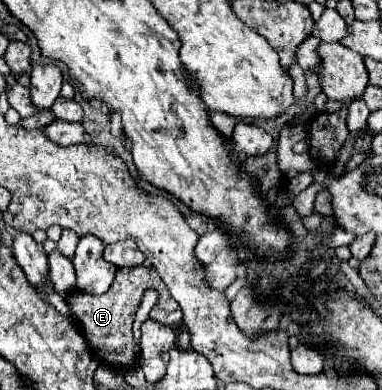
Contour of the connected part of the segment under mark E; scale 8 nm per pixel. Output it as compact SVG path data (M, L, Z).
M121 267L117 269L117 275L115 275L115 281L113 285L109 287L107 293L103 295L89 295L85 291L79 291L79 289L73 289L67 297L67 303L69 303L69 309L73 311L73 317L77 317L77 325L87 341L87 345L91 347L93 351L93 357L97 359L99 365L105 365L107 369L113 369L113 371L129 371L129 369L135 369L137 365L137 357L139 357L139 343L135 341L133 337L133 319L135 319L135 311L143 299L143 293L147 289L153 289L159 293L159 303L151 309L151 319L161 323L161 325L179 325L179 347L181 351L193 351L191 347L191 337L189 337L189 329L185 327L183 323L183 313L177 305L177 301L169 295L169 291L165 289L165 283L159 279L159 275L155 273L153 267Z

